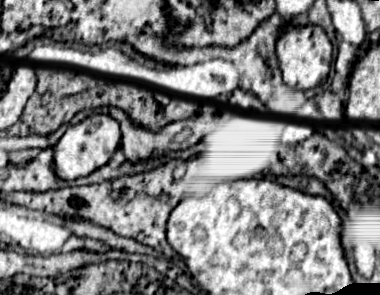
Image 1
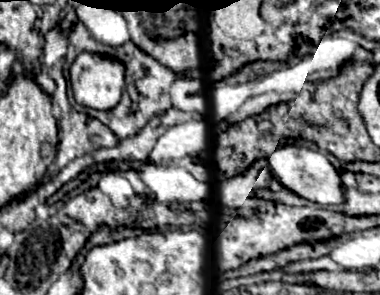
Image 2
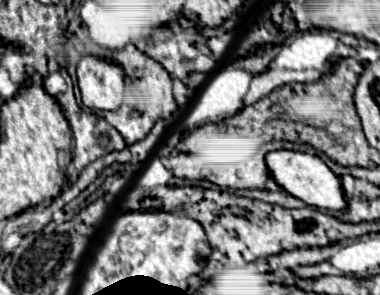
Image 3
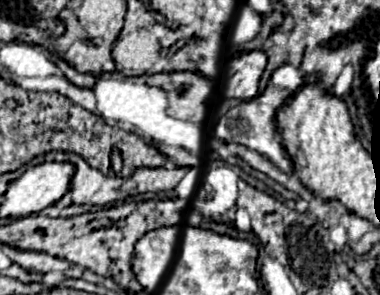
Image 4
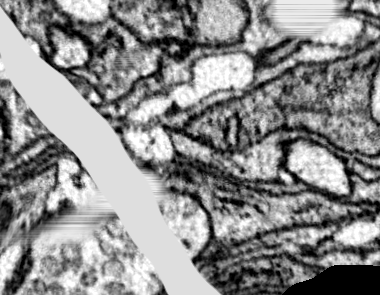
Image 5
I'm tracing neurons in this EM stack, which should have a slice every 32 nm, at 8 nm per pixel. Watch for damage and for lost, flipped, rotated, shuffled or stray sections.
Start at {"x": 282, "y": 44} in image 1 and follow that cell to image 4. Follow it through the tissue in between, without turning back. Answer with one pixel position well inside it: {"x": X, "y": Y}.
{"x": 237, "y": 77}

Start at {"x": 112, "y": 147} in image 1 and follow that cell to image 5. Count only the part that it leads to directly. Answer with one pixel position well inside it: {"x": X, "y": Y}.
{"x": 316, "y": 167}

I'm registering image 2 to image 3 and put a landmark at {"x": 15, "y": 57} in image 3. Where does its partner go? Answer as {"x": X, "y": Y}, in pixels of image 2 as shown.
{"x": 6, "y": 58}

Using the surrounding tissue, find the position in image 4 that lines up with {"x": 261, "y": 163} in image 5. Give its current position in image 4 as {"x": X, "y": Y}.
{"x": 84, "y": 190}

